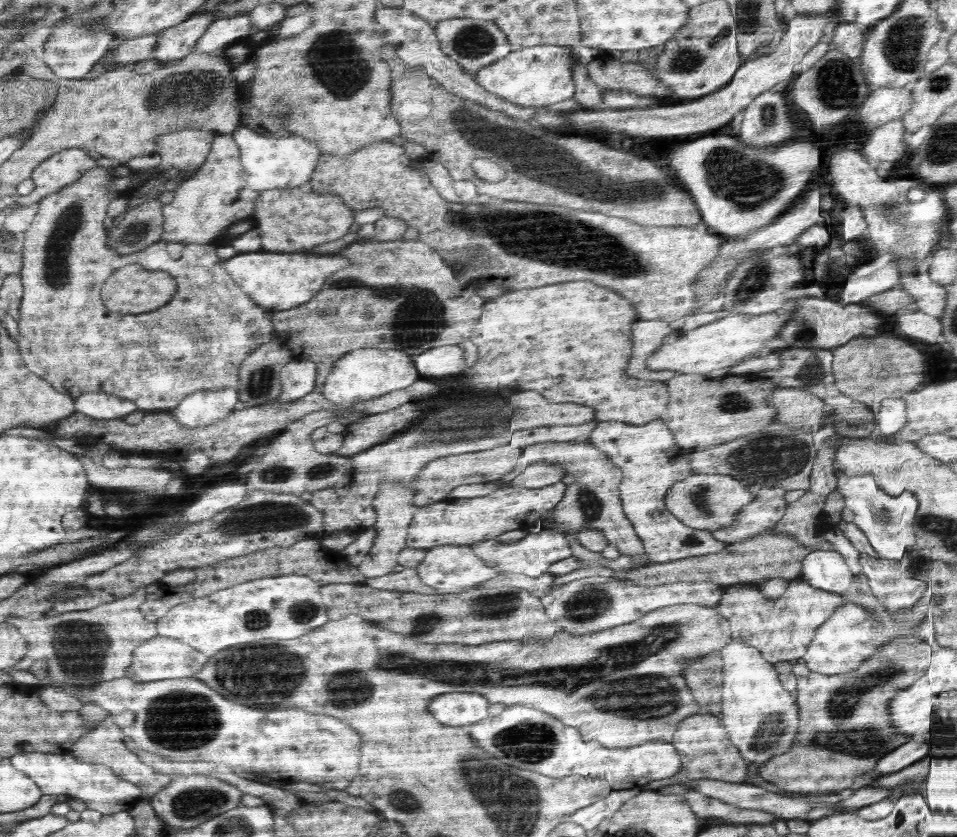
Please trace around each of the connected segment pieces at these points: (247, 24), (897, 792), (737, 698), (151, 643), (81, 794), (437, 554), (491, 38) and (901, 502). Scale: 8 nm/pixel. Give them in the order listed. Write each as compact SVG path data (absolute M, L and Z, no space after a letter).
M238 13L230 18L218 19L208 26L204 36L200 36L194 51L210 54L226 48L232 44L232 40L248 36L251 26L250 13Z
M926 755L920 762L914 762L906 768L902 768L899 772L892 774L882 774L878 776L870 788L888 788L892 794L888 799L892 802L902 799L904 796L922 795L927 800L927 792L925 789L926 776L928 776L928 768L930 768L932 757Z
M732 640L724 650L720 650L724 660L724 694L722 694L722 706L720 719L725 727L730 745L737 748L738 754L748 764L764 764L772 757L786 752L794 742L799 723L798 708L792 692L784 690L778 680L778 672L770 662L766 662L756 648L746 646L742 640Z
M162 636L142 642L142 646L138 646L133 654L128 678L136 682L194 676L208 662L208 658L192 646Z
M28 752L10 757L12 767L32 778L44 795L66 795L68 798L78 798L88 809L96 810L104 815L116 814L130 810L136 802L141 801L142 792L126 782L116 778L106 766L84 763L70 754L56 754L46 752Z
M444 545L426 549L426 556L416 570L422 582L440 594L452 594L476 588L484 580L494 578L498 571L492 566L486 566L484 561L475 555L471 546Z
M453 18L440 21L435 27L442 52L455 60L464 70L478 72L512 52L506 33L489 20Z
M840 474L837 488L842 493L844 508L854 516L853 523L856 529L864 532L876 551L876 556L886 560L902 560L916 542L913 523L919 509L917 495L904 491L900 496L890 496L886 491L878 488L872 474L862 476Z

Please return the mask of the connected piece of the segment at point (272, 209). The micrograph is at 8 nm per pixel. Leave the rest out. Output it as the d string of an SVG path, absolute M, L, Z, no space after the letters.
M298 187L259 193L253 219L260 233L261 248L268 252L298 252L346 236L354 224L355 214L336 194L304 192Z

